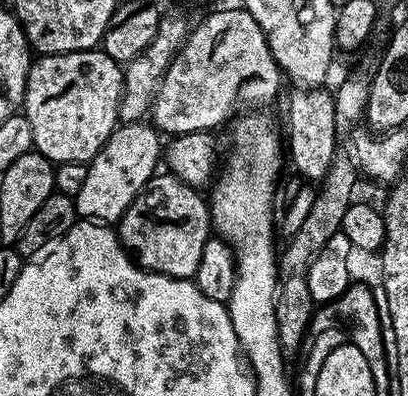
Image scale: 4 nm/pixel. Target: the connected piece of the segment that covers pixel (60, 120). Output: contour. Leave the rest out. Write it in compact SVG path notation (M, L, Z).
M103 48L37 56L28 68L22 106L34 130L35 152L56 165L91 161L120 121L123 86L121 62L110 59Z

